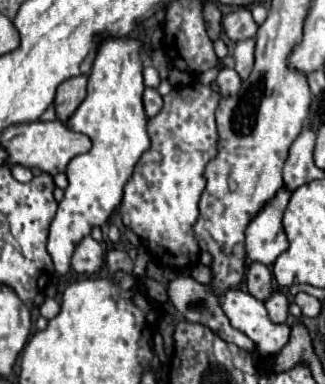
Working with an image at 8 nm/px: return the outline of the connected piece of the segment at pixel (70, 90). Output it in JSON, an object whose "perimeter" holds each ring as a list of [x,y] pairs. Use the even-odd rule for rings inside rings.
{"perimeter":[[[88,75],[70,77],[64,83],[60,83],[60,87],[56,91],[56,99],[54,99],[56,115],[60,121],[66,121],[78,109],[78,105],[84,101],[86,85],[88,85]]]}

